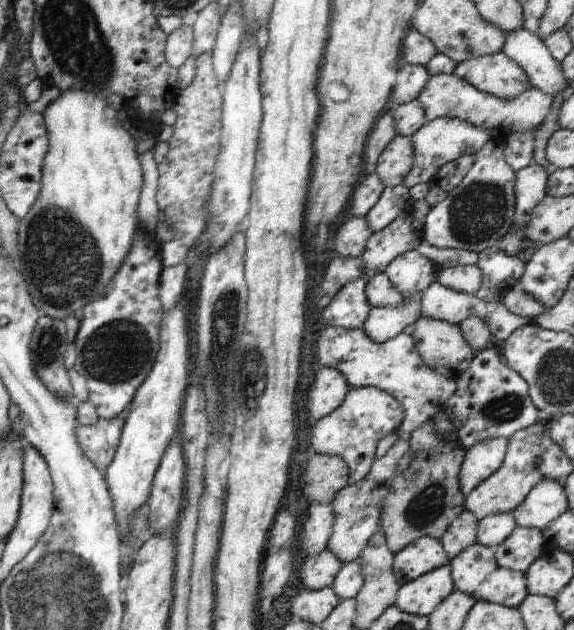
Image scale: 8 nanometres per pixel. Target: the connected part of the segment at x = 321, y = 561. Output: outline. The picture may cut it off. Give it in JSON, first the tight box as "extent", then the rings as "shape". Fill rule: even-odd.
{"extent":[300,550,343,591],"shape":[[[323,550],[317,555],[308,555],[300,573],[303,589],[317,591],[331,586],[343,564],[331,551]]]}

